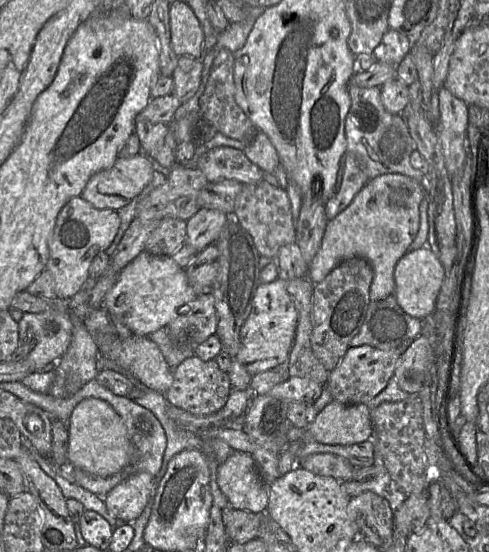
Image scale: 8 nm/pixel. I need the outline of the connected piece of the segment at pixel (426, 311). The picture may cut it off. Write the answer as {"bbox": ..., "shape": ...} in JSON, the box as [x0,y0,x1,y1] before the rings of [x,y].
{"bbox":[394,248,444,319],"shape":[[[419,248],[406,253],[394,270],[395,296],[399,306],[410,316],[425,319],[436,308],[436,301],[444,280],[444,268],[430,248]]]}

